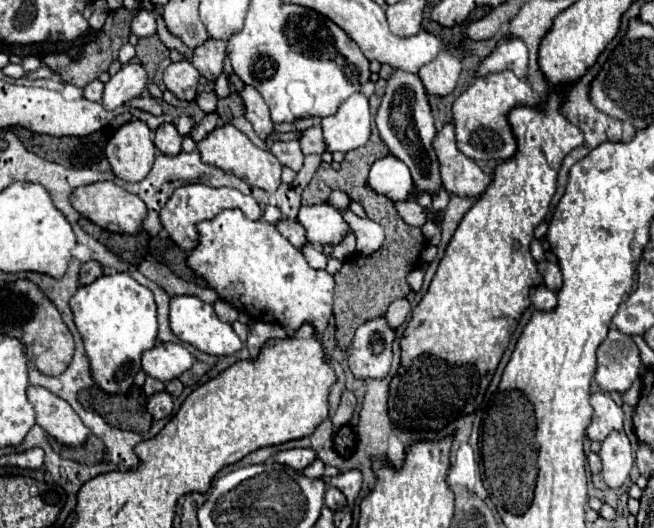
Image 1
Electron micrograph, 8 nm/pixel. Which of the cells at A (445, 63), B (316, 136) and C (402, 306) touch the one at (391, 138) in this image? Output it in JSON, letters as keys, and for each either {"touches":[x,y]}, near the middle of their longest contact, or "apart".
{"A":{"touches":[422,84]},"B":"apart","C":"apart"}

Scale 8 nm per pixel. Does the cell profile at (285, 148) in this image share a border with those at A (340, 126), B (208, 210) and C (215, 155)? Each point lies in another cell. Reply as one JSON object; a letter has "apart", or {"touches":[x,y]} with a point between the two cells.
{"A":"apart","B":"apart","C":{"touches":[275,157]}}

